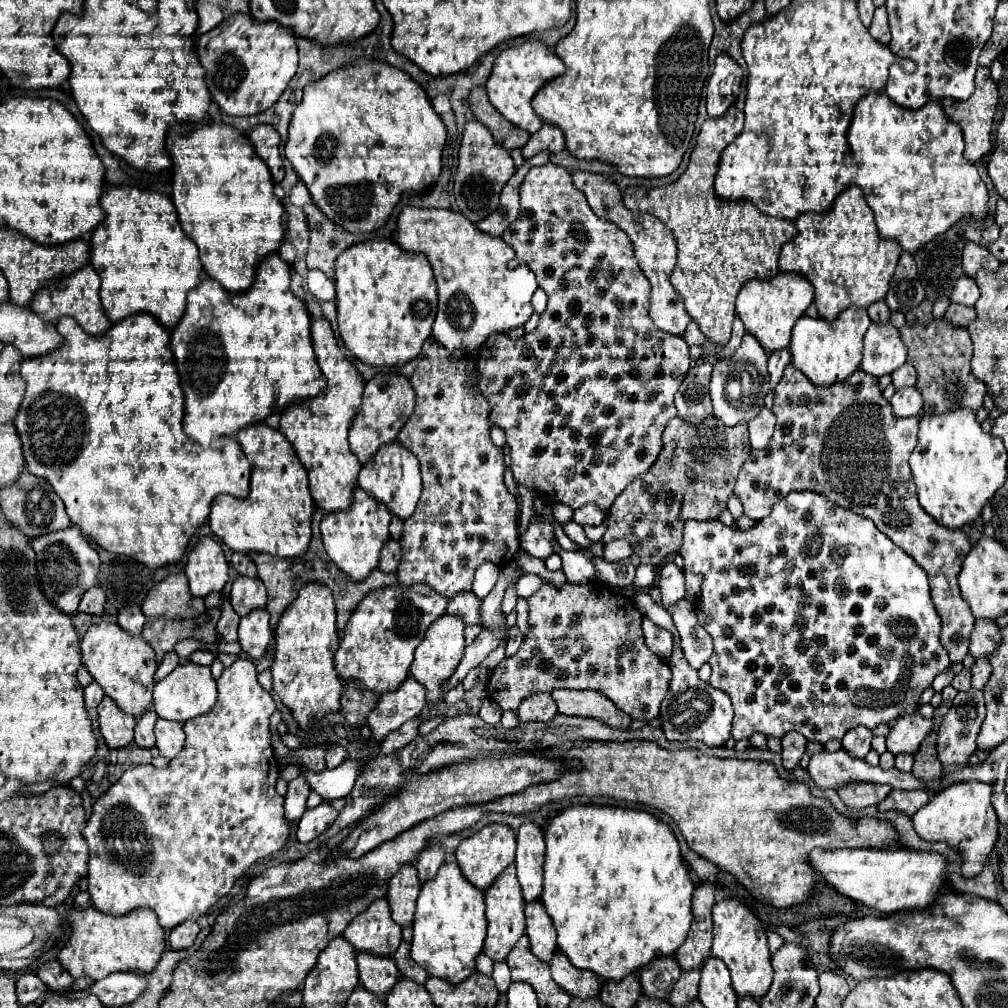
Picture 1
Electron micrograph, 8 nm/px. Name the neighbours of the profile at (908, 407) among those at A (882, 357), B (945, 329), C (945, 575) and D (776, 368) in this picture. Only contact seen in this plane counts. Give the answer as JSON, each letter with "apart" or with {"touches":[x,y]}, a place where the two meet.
{"A":"apart","B":{"touches":[922,399]},"C":{"touches":[898,415]},"D":"apart"}

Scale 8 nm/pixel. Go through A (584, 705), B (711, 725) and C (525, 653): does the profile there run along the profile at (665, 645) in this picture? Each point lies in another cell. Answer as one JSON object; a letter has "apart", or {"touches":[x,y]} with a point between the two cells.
{"A":"apart","B":{"touches":[672,652]},"C":{"touches":[647,645]}}

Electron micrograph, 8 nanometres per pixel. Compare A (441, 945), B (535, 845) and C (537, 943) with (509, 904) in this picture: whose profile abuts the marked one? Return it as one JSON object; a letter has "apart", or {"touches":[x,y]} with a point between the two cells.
{"A":{"touches":[486,920]},"B":{"touches":[519,883]},"C":{"touches":[524,919]}}

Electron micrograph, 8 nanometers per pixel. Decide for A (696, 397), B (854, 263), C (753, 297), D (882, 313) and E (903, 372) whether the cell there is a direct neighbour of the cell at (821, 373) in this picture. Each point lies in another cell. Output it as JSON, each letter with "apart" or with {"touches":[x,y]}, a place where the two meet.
{"A":"apart","B":{"touches":[840,313]},"C":{"touches":[793,328]},"D":{"touches":[868,315]},"E":"apart"}

